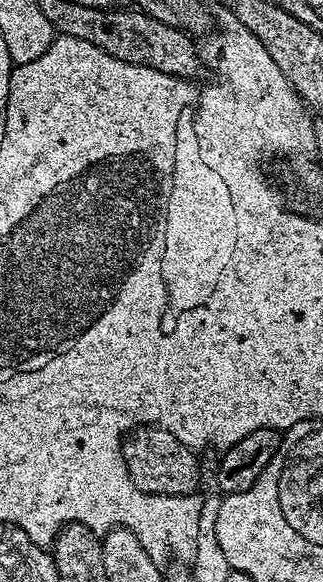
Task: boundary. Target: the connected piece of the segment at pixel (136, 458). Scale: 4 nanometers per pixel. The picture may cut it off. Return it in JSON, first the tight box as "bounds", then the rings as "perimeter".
{"bounds":[123,426,201,495],"perimeter":[[[141,426],[133,429],[124,438],[123,457],[126,459],[127,472],[139,489],[149,494],[192,495],[201,483],[201,463],[197,460],[198,452],[192,447],[183,445],[179,437],[175,437],[167,429],[154,426]]]}

